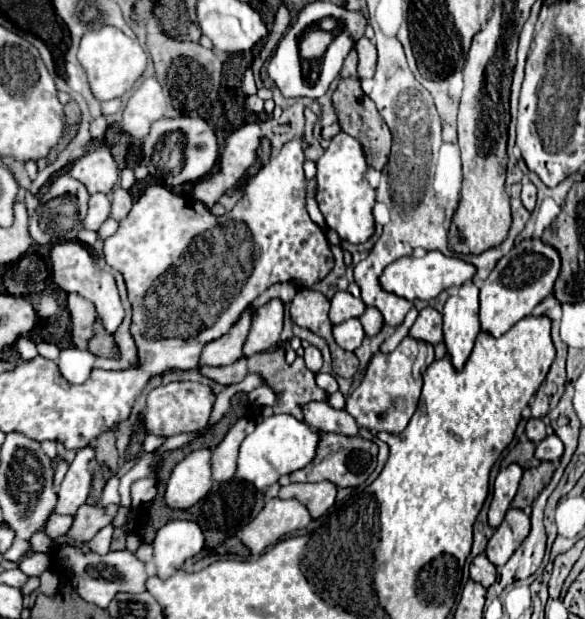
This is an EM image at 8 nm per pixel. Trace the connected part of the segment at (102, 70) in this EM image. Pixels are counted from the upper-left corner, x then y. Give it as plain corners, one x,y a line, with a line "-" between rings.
101,27
97,31
87,31
81,37
79,53
77,53
79,63
87,71
91,91
99,101
123,97
127,91
133,89
137,79
143,75
147,67
147,53
139,45
137,39
127,37
121,29
117,27

